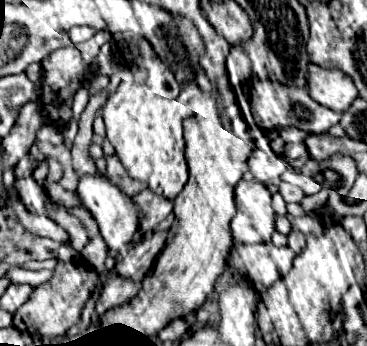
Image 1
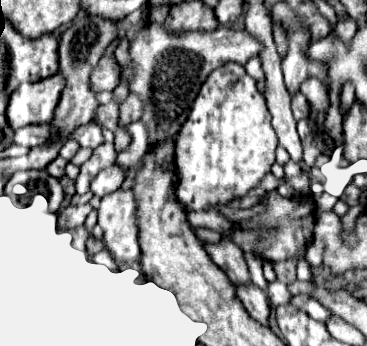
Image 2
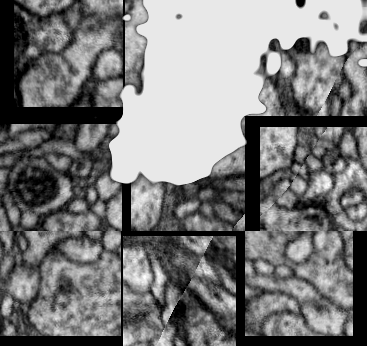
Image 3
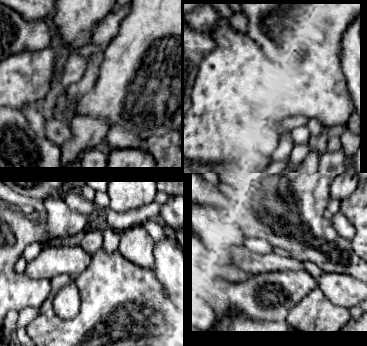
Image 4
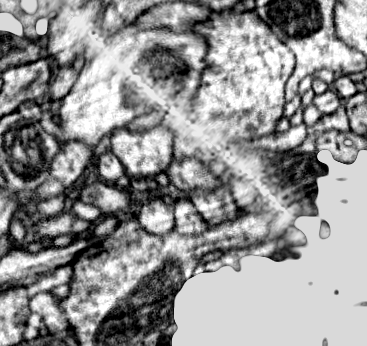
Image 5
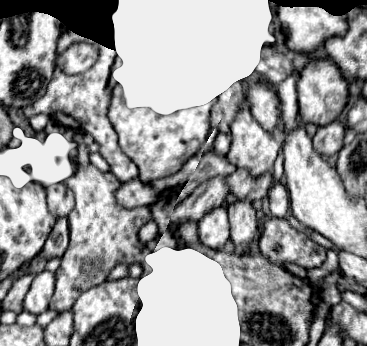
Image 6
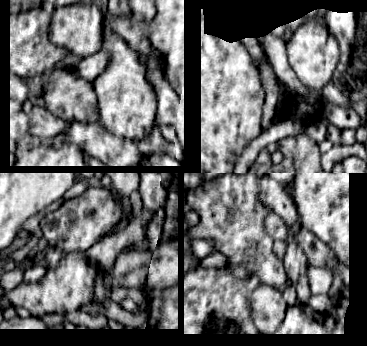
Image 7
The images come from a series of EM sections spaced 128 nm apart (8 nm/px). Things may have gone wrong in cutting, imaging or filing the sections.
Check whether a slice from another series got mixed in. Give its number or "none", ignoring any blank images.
none

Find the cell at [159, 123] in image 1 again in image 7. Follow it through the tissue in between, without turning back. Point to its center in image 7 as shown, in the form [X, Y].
[214, 102]

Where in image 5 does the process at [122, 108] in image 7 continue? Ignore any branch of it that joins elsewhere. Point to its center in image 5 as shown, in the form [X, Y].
[143, 153]

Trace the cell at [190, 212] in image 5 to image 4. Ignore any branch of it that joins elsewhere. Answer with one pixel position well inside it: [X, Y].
[176, 272]

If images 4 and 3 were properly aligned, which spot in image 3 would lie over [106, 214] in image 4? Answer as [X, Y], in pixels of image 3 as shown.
[106, 225]

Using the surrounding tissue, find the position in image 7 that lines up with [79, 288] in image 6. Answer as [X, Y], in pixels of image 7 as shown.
[261, 274]

